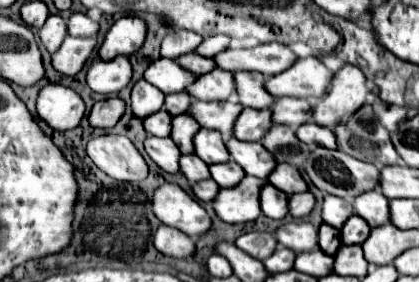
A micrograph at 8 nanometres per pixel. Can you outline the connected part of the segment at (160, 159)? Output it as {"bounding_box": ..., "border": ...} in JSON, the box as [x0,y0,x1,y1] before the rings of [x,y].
{"bounding_box":[145,137,181,173],"border":[[[147,137],[145,139],[145,149],[149,157],[167,173],[177,173],[179,171],[179,157],[181,151],[173,143],[173,139],[161,139],[161,137]]]}

